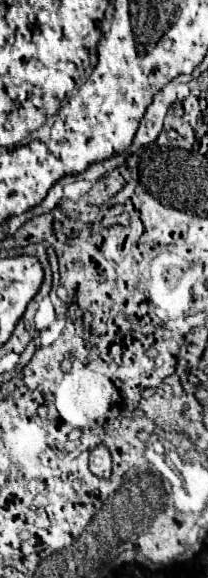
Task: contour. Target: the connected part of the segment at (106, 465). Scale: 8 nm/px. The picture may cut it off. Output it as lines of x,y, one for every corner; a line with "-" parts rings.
97,446
91,450
89,456
89,468
95,476
99,478
109,478
111,476
111,452
107,446

